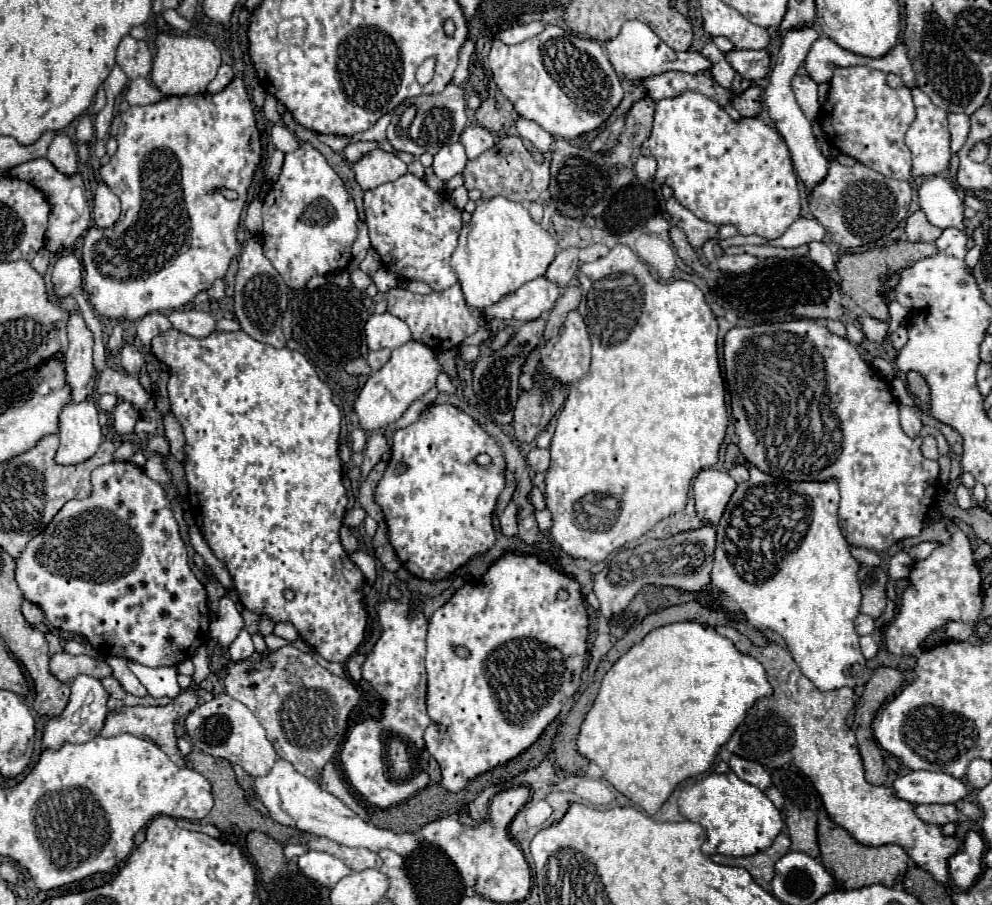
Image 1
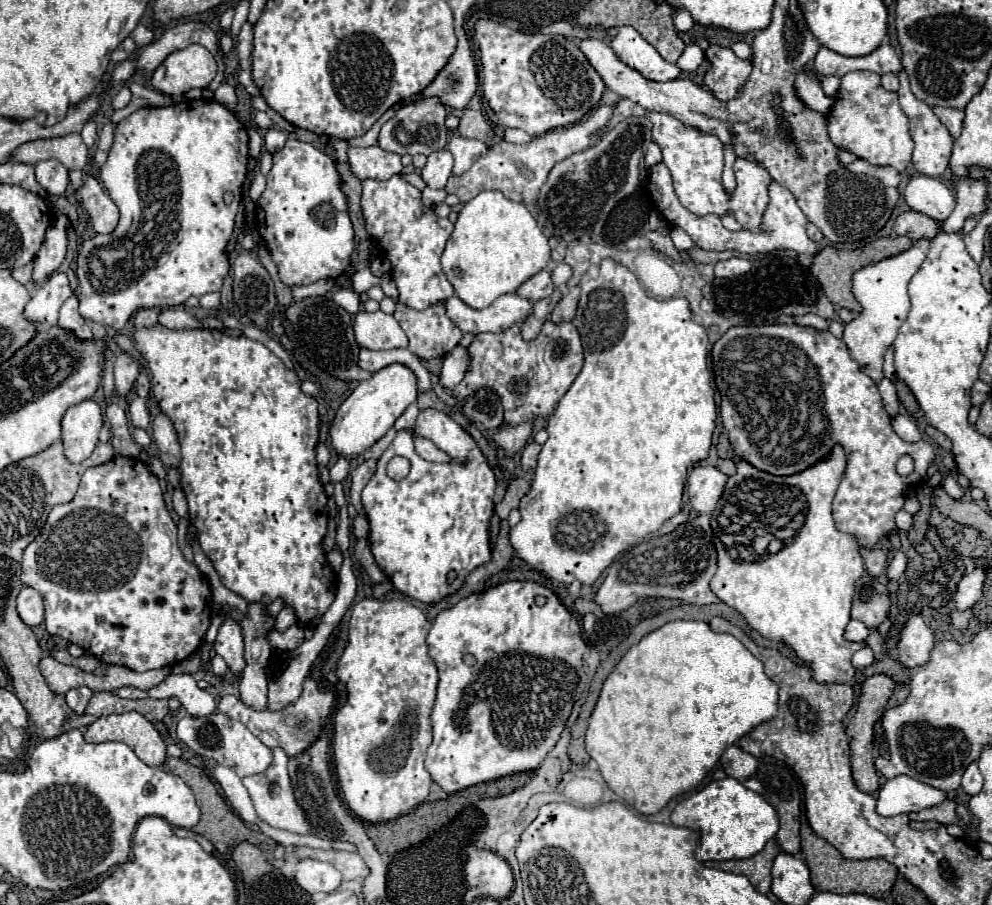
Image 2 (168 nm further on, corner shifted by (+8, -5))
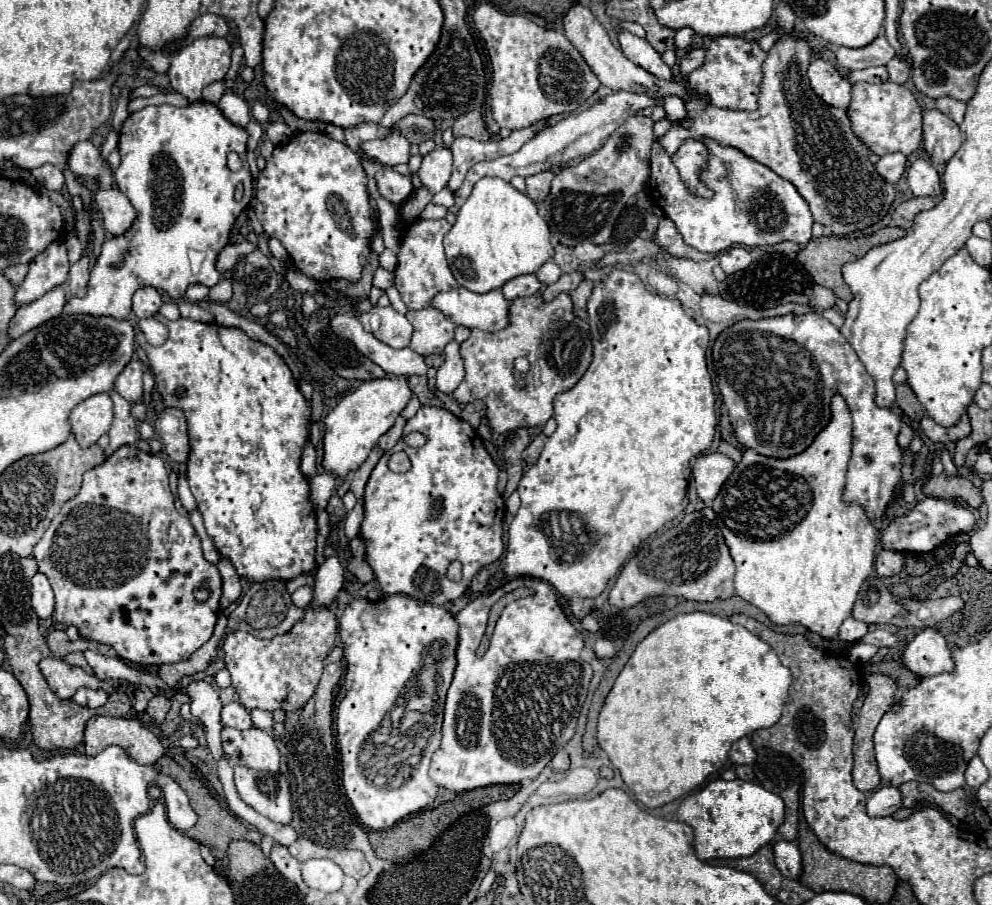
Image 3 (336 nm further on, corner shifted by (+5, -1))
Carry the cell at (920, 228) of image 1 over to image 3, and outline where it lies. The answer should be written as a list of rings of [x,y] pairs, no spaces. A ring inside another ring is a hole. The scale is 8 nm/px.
[[[911,198],[911,200],[905,200],[901,202],[895,212],[893,212],[893,224],[899,226],[899,228],[905,228],[905,230],[911,230],[913,226],[913,218],[917,212],[923,212],[923,210],[931,210],[935,206],[935,198]]]

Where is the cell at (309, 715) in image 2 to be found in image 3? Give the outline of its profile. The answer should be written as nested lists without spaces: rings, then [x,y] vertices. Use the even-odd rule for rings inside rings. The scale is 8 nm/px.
[[[231,702],[221,710],[221,724],[237,730],[247,730],[251,728],[251,716],[245,706],[241,706],[239,702]]]

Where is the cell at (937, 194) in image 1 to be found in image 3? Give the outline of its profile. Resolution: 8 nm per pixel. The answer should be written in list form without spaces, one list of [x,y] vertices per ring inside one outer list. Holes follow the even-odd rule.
[[[917,158],[907,170],[907,184],[915,196],[939,196],[943,192],[939,172],[929,160]]]

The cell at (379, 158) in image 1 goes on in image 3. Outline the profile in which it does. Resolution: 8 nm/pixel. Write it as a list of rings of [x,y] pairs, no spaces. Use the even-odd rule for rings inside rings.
[[[391,128],[391,132],[385,138],[363,142],[365,154],[385,166],[405,164],[409,160],[409,146],[409,140],[397,128]]]

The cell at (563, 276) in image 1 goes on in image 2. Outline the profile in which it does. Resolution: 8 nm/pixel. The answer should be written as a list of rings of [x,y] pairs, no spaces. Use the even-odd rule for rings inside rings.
[[[544,268],[540,270],[534,278],[530,278],[528,282],[524,282],[518,290],[520,296],[530,298],[530,300],[542,300],[548,298],[554,292],[554,284],[552,284],[552,270]]]

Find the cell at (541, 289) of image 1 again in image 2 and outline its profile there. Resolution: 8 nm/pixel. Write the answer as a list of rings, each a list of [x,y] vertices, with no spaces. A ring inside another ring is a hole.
[[[516,292],[498,296],[488,308],[482,310],[474,310],[458,296],[452,296],[446,300],[446,314],[462,332],[502,332],[514,324],[522,324],[530,316],[532,306],[534,300],[522,298]]]

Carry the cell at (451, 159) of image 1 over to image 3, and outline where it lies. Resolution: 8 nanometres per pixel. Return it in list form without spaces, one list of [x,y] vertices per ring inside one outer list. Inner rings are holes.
[[[435,148],[433,152],[423,156],[423,164],[419,168],[421,184],[431,192],[441,192],[451,176],[451,150],[449,148]]]

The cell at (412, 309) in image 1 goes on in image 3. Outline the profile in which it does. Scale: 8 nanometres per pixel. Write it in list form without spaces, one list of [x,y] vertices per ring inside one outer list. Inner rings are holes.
[[[431,306],[423,310],[409,310],[407,320],[413,324],[413,338],[409,348],[421,356],[443,354],[445,344],[453,340],[455,324]]]

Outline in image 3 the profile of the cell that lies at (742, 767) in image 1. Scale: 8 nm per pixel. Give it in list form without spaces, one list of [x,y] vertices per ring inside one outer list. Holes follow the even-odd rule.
[[[741,738],[737,740],[733,746],[731,746],[731,752],[729,752],[731,760],[735,764],[753,764],[755,762],[755,750],[751,746],[751,740],[749,738]]]

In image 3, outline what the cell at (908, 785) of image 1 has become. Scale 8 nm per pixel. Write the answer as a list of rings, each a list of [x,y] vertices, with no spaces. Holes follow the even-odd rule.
[[[883,786],[867,798],[865,808],[871,818],[891,816],[895,810],[901,808],[901,792],[895,786]]]

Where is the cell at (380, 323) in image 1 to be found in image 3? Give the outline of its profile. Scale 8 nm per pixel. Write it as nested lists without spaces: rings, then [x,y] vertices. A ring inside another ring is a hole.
[[[391,306],[387,308],[371,308],[369,312],[355,312],[355,316],[361,320],[363,328],[371,332],[377,340],[393,346],[393,348],[405,348],[411,342],[411,324],[409,320],[395,312]]]

